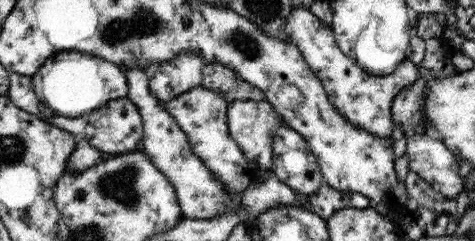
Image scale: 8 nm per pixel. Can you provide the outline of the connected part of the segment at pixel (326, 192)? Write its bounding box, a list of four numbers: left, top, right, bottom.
[309,182,375,219]

